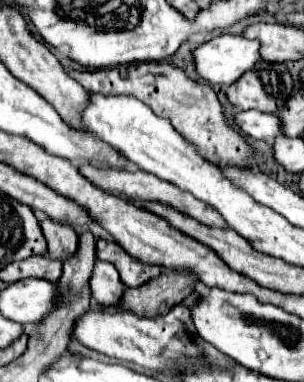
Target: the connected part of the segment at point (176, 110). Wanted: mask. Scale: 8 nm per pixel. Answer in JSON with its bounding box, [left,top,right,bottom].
[69,61,255,167]

